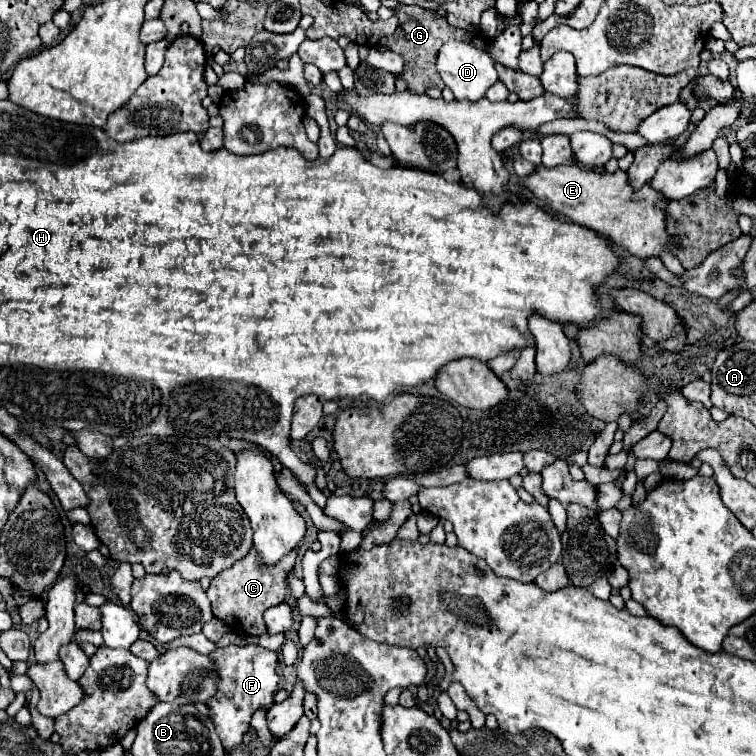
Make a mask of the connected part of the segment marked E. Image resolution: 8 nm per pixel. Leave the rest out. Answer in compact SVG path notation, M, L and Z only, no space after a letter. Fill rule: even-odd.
M575 164L555 168L537 166L533 174L519 178L519 184L523 184L535 198L543 200L555 214L605 236L613 246L623 248L631 256L647 258L659 256L659 252L669 252L669 236L665 234L663 218L667 198L647 184L641 190L633 192L623 170L617 170L613 174L597 174Z

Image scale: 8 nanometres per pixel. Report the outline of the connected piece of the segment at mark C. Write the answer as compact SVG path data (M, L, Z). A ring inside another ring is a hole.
M255 548L249 550L247 558L241 558L241 562L235 562L235 566L223 570L219 576L211 580L211 586L207 588L207 598L211 600L213 616L223 620L233 632L243 634L265 634L267 628L263 624L263 612L271 608L273 604L281 604L287 596L287 584L285 576L293 570L297 558L297 550L291 550L283 562L277 562L275 566L261 566L259 554L255 554Z

